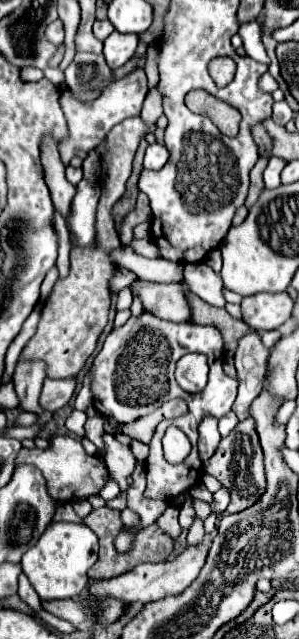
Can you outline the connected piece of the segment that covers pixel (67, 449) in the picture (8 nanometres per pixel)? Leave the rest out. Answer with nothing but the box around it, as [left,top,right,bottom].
[17,435,107,501]

